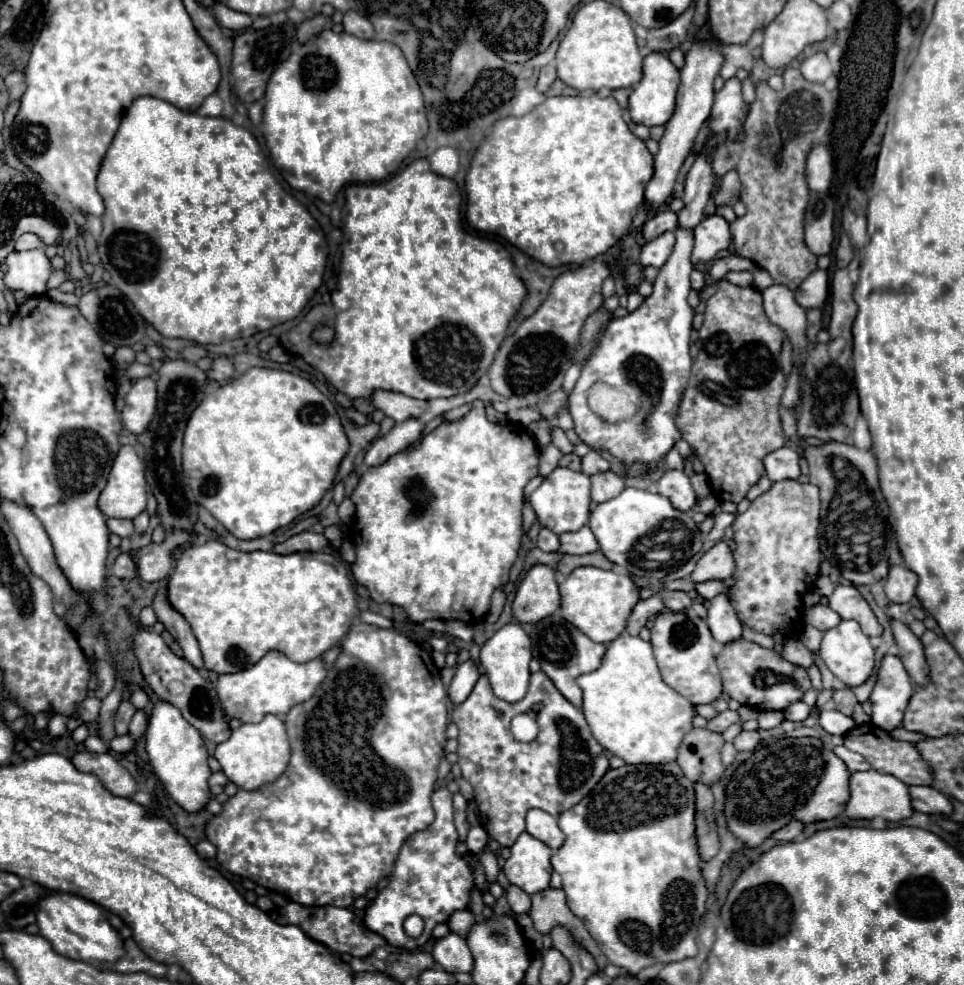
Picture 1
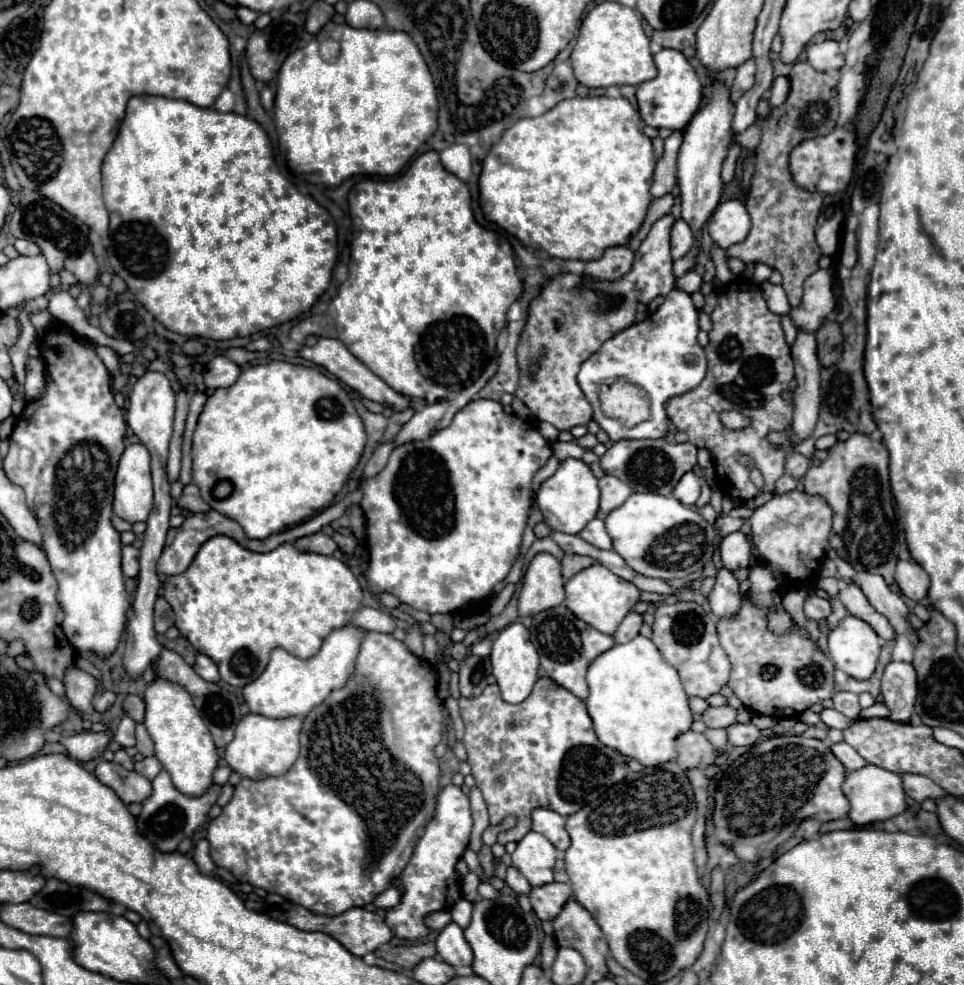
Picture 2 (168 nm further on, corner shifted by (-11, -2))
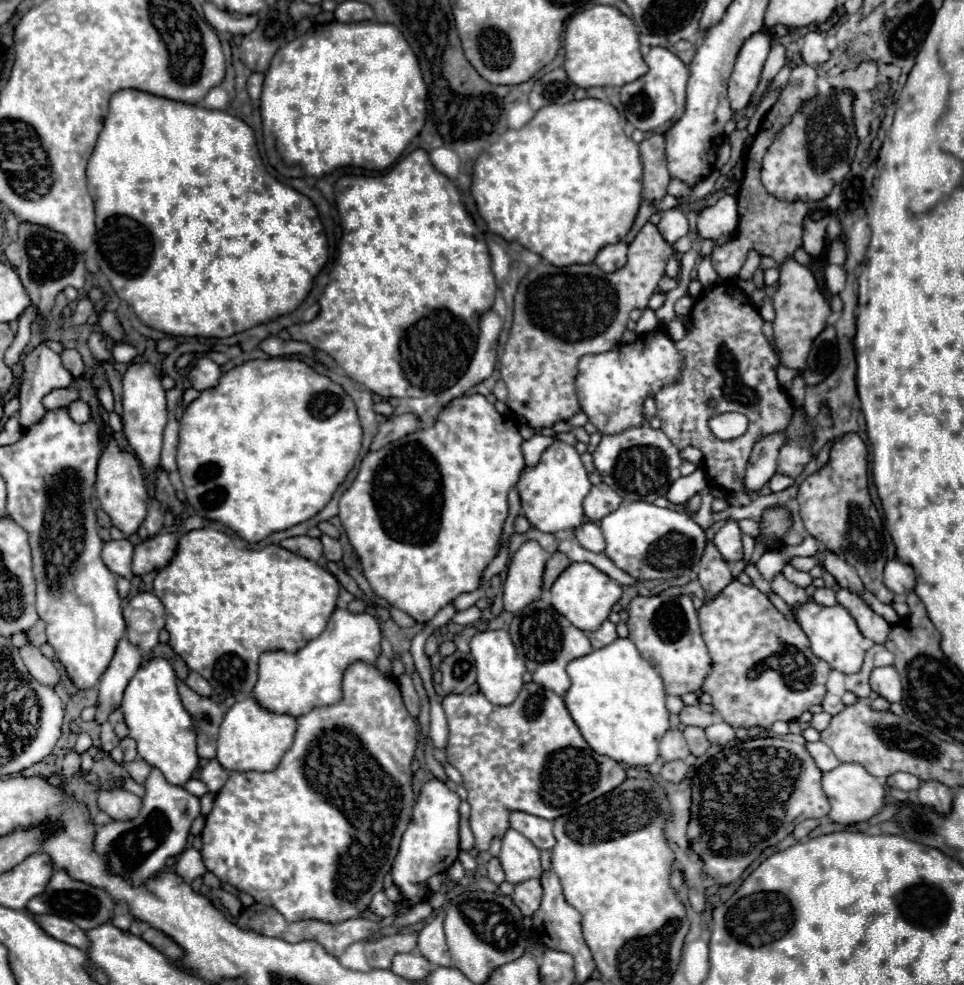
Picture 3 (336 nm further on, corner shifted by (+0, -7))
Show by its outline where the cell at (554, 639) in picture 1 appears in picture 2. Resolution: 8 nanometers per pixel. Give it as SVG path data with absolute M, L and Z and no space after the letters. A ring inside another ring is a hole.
M563 604L555 606L555 608L549 608L547 612L535 614L533 620L531 620L529 632L531 632L531 644L535 644L535 648L539 652L541 668L547 672L547 676L551 680L555 680L559 686L563 686L569 692L573 692L577 698L585 700L587 698L585 672L587 672L589 664L599 654L603 654L605 650L609 650L615 644L613 636L607 636L607 634L591 628L589 624L585 624L583 620L579 620Z

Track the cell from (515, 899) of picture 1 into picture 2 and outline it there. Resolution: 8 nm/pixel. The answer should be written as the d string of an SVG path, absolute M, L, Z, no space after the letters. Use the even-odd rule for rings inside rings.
M513 866L507 868L507 876L505 876L505 884L515 892L515 894L529 894L531 892L531 884L521 876L521 872Z

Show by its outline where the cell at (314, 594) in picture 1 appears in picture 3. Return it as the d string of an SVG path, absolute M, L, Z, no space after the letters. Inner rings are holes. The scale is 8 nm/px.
M204 527L180 537L176 557L154 579L154 595L166 607L170 647L192 671L200 673L212 685L214 693L244 699L248 697L244 693L250 693L256 685L260 653L276 649L296 653L324 631L324 625L336 609L340 583L324 567L284 547L268 545L262 551L238 549L226 533Z

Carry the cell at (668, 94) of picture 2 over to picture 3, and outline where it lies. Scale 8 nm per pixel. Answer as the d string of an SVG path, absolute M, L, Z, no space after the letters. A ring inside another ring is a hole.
M652 47L644 61L648 65L648 73L620 89L620 101L624 105L626 119L640 131L666 133L684 113L686 105L686 83L690 77L688 65L684 65L672 51L664 47Z

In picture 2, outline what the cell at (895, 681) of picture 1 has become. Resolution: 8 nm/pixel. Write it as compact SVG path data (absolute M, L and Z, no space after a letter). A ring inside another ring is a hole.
M889 662L881 678L881 692L885 704L891 710L891 720L909 722L915 698L917 698L917 676L907 662Z

